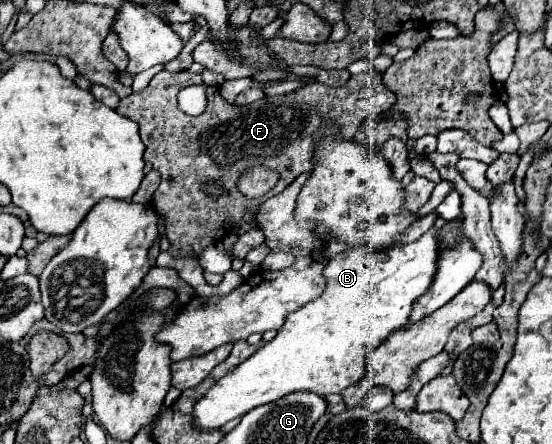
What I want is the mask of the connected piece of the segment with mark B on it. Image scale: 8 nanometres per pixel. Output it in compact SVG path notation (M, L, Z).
M428 230L420 240L396 244L388 250L376 252L366 246L336 254L324 268L324 292L288 314L274 340L266 342L196 402L194 422L198 428L222 428L252 408L272 404L292 392L330 394L356 384L366 374L366 356L392 330L408 322L412 304L428 290L438 260L436 240L436 232Z

